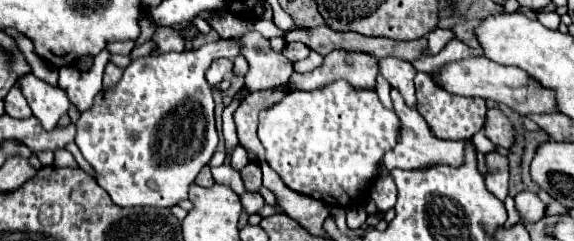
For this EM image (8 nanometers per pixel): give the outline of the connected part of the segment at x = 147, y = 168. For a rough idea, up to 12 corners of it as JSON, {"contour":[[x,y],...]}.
{"contour":[[242,44],[134,60],[76,122],[122,208],[170,208],[218,146],[204,72]]}

